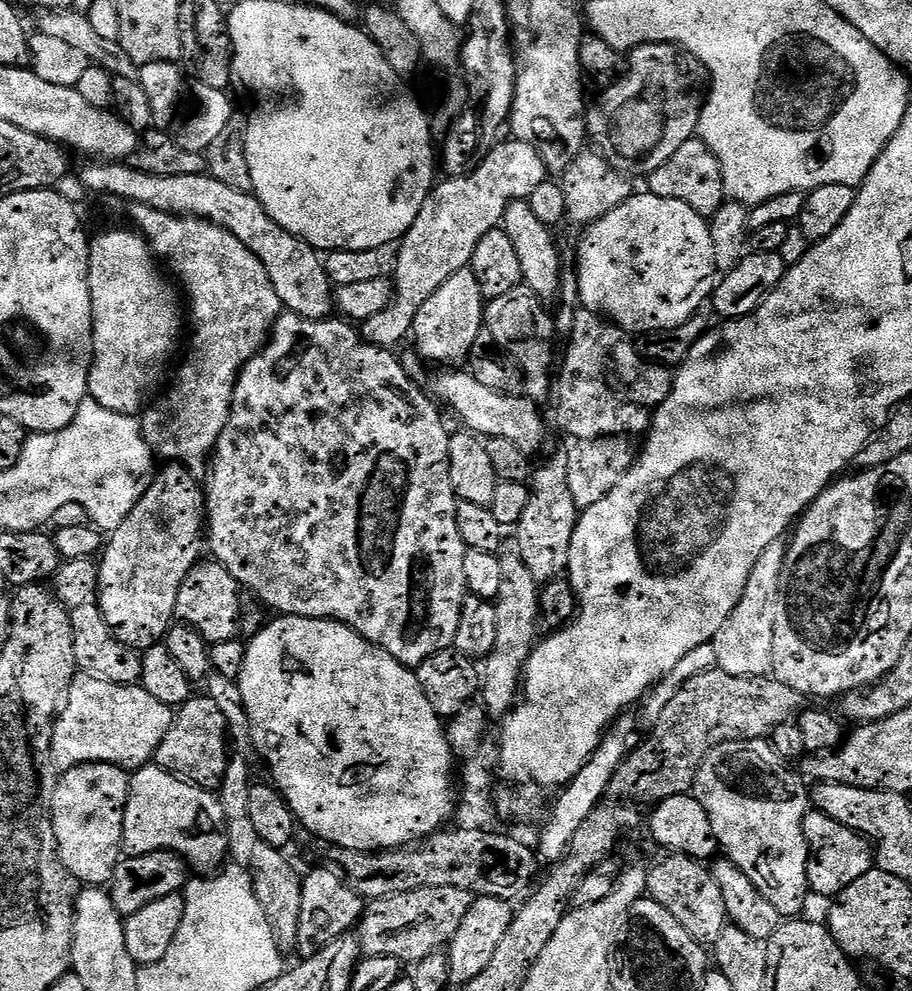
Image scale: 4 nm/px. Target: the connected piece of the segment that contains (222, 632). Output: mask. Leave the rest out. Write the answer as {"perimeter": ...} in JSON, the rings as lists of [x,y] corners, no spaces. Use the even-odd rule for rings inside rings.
{"perimeter":[[[214,558],[201,559],[190,570],[190,574],[186,574],[182,590],[178,590],[176,620],[194,629],[210,646],[218,642],[230,642],[242,632],[242,617],[245,613],[240,595],[240,583],[232,577],[230,570],[223,568]]]}

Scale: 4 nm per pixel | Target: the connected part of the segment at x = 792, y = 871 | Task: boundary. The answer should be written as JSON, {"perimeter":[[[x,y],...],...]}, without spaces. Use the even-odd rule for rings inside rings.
{"perimeter":[[[767,739],[727,740],[710,750],[692,784],[691,795],[710,814],[716,843],[723,855],[734,861],[754,886],[780,912],[781,917],[801,915],[810,897],[808,887],[808,843],[804,837],[804,818],[810,811],[809,785],[799,771],[791,772],[789,765],[771,748]]]}

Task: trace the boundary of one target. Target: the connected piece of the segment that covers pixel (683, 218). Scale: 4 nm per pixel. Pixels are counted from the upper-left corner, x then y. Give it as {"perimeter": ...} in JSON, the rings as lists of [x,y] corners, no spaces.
{"perimeter":[[[632,195],[629,200],[622,202],[622,206],[610,210],[610,214],[583,229],[584,237],[580,240],[574,273],[578,281],[579,303],[593,312],[599,312],[629,334],[665,332],[682,326],[682,322],[703,309],[700,308],[703,304],[705,307],[709,303],[718,283],[709,221],[686,206],[686,202],[643,195]]]}

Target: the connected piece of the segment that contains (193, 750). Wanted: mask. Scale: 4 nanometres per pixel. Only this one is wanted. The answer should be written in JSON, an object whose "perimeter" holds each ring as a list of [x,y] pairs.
{"perimeter":[[[193,694],[186,703],[175,709],[172,717],[170,730],[166,732],[166,738],[162,740],[154,757],[154,764],[157,768],[164,768],[167,772],[181,778],[187,778],[193,784],[199,784],[202,788],[209,790],[219,789],[220,783],[224,781],[224,775],[228,769],[230,759],[230,737],[228,735],[228,723],[226,714],[218,710],[218,705],[207,694]]]}

